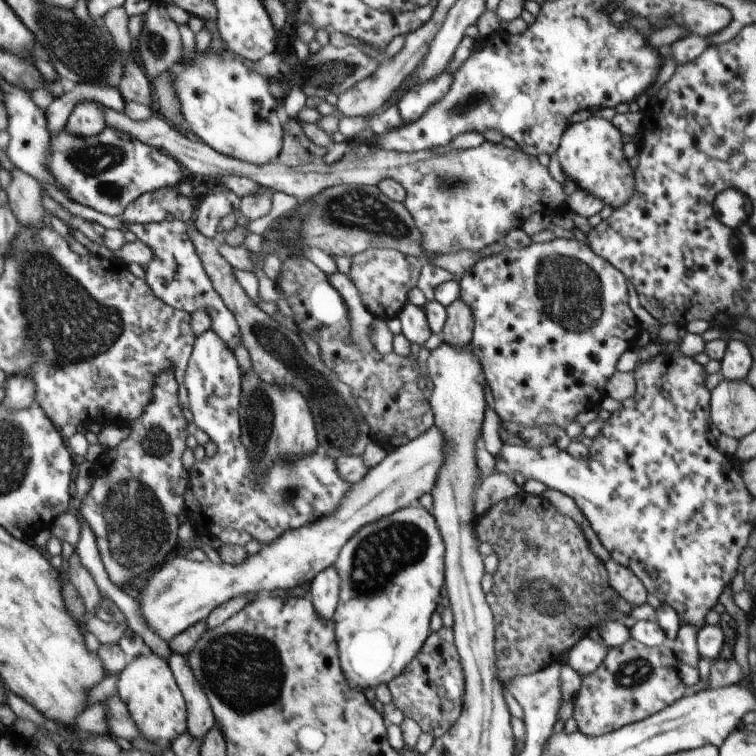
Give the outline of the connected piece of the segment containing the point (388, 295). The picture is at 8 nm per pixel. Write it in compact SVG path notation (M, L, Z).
M370 249L351 258L349 278L356 285L362 304L382 320L396 318L408 302L408 293L418 284L424 262L396 249Z

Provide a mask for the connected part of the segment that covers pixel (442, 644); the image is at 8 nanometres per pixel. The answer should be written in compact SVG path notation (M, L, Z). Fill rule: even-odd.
M443 626L438 632L430 633L404 672L400 672L387 686L392 695L392 703L406 718L417 722L423 732L439 737L446 734L460 716L465 696L464 678L453 628Z

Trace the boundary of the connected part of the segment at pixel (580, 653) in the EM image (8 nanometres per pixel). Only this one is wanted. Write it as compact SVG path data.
M588 636L581 638L567 654L567 665L580 676L596 672L603 663L609 647L606 643L600 644Z

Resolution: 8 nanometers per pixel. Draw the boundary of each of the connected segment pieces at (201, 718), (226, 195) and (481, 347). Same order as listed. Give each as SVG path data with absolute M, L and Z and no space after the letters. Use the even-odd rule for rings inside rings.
M170 652L168 664L187 706L187 732L202 741L206 732L215 726L216 717L212 712L212 706L208 702L207 694L192 668L190 662L186 660L186 655L177 652Z
M226 188L210 190L210 194L200 201L194 226L200 234L212 239L216 231L221 229L220 220L232 212L238 213L240 203L241 198Z
M555 237L550 242L532 243L521 249L504 249L498 254L492 254L478 260L472 268L464 272L460 280L460 300L470 308L474 314L473 337L468 344L474 356L482 364L482 372L486 376L487 386L490 386L494 398L494 410L503 422L512 422L524 427L556 425L566 430L580 412L586 410L601 410L602 401L607 398L606 383L617 371L618 358L635 346L639 333L643 330L638 318L628 304L628 288L626 276L614 268L604 257L598 256L587 243L577 239Z

